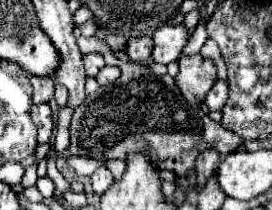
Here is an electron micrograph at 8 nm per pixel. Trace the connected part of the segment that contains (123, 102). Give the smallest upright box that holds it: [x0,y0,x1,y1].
[62,36,244,176]

